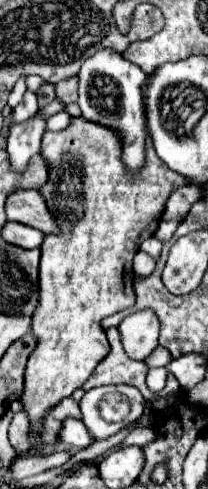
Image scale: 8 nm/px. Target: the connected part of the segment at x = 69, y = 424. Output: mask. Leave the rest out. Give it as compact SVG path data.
M66 418L62 422L62 430L58 440L66 446L74 446L74 448L86 448L92 444L92 436L88 434L86 426L78 420L78 418Z

